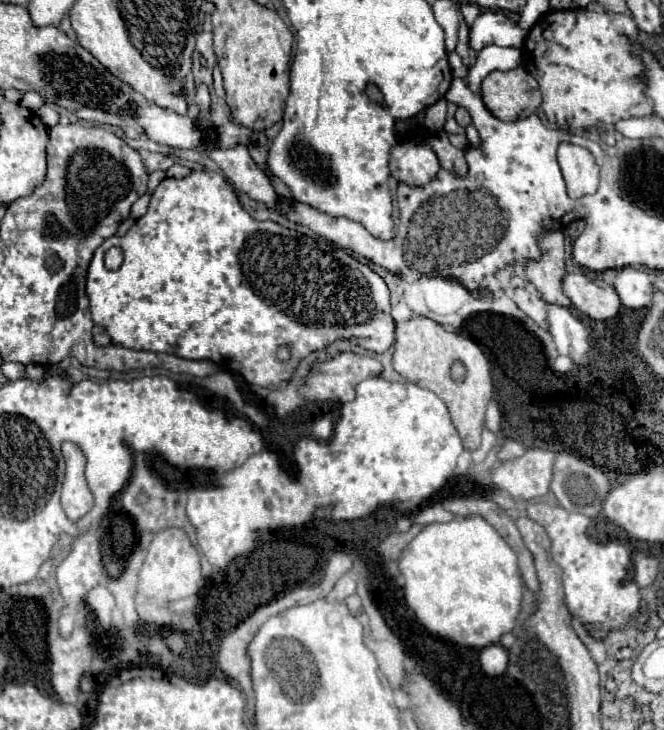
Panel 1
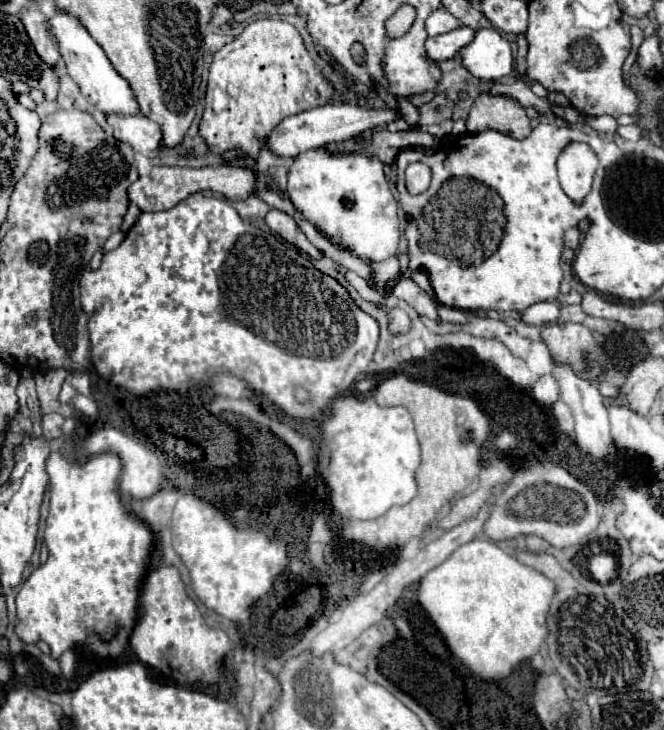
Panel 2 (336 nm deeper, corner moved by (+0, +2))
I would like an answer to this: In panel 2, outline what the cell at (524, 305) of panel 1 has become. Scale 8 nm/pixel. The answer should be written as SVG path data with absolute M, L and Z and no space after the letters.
M554 366L554 378L558 380L560 386L560 398L570 406L574 420L576 420L576 444L582 452L590 454L596 460L608 460L612 454L612 436L610 436L610 424L608 424L608 412L602 404L602 396L598 392L598 388L588 382L578 378L570 366Z

